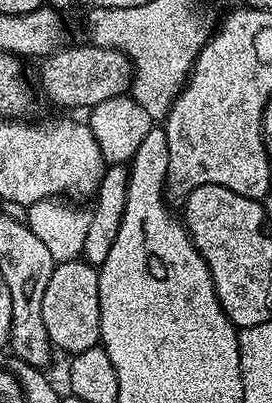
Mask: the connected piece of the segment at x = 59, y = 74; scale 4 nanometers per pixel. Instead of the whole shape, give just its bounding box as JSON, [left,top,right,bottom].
[39,45,133,111]

